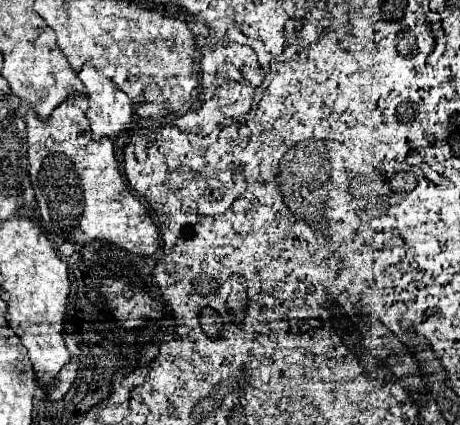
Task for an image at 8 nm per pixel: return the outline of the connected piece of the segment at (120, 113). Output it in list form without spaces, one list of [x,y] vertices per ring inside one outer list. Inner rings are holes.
[[[87,63],[77,75],[87,89],[87,119],[93,139],[115,137],[117,133],[121,133],[133,115],[129,95],[117,91],[117,87],[113,87],[113,81],[105,79],[91,63]]]

